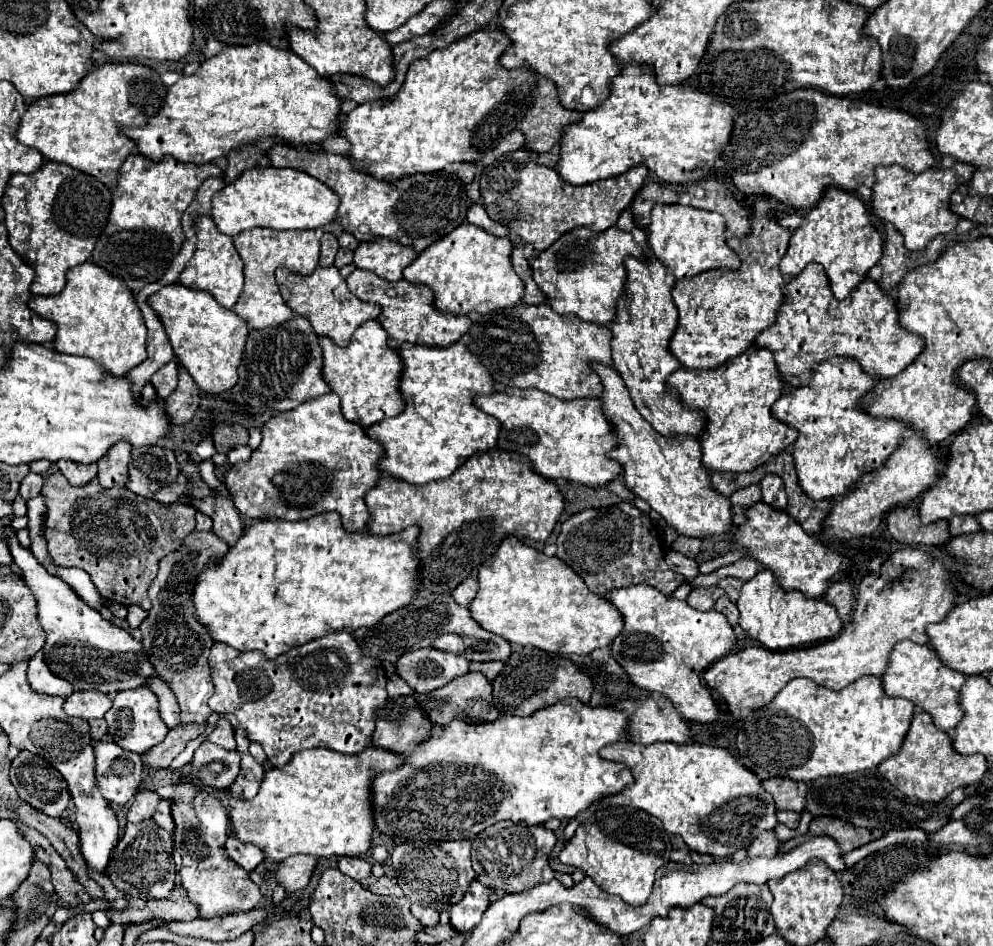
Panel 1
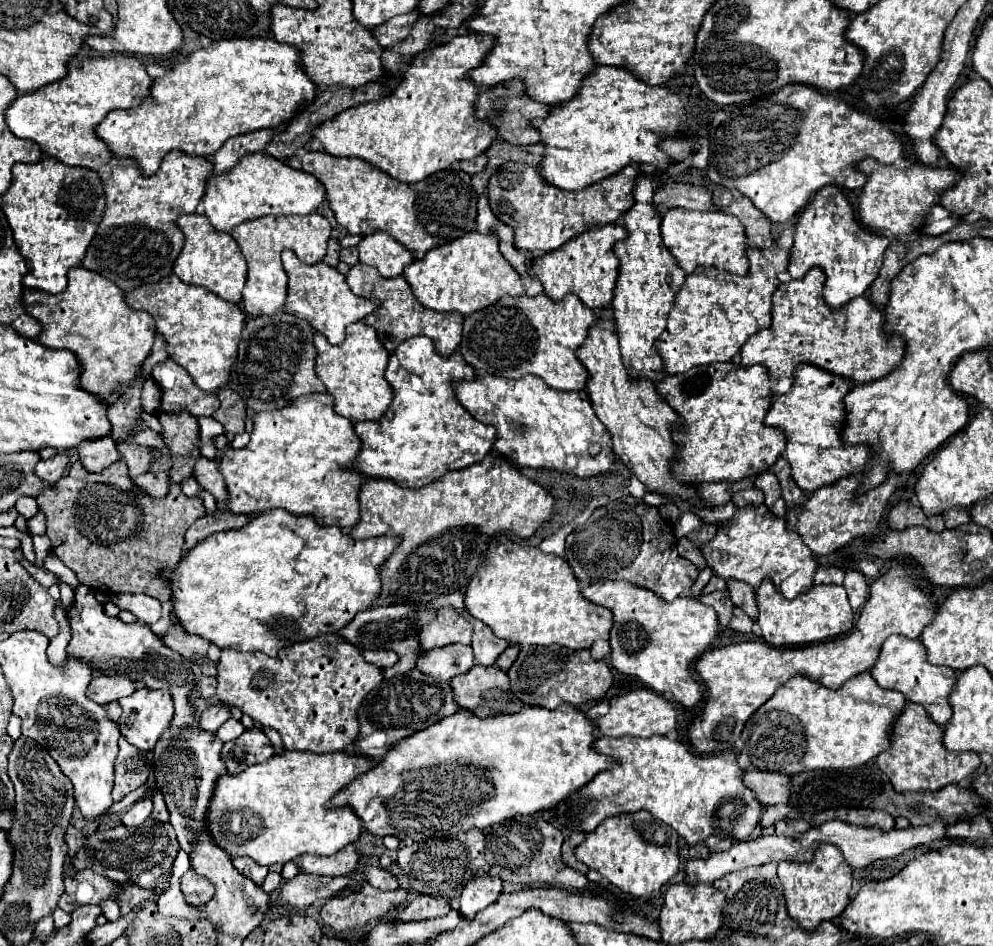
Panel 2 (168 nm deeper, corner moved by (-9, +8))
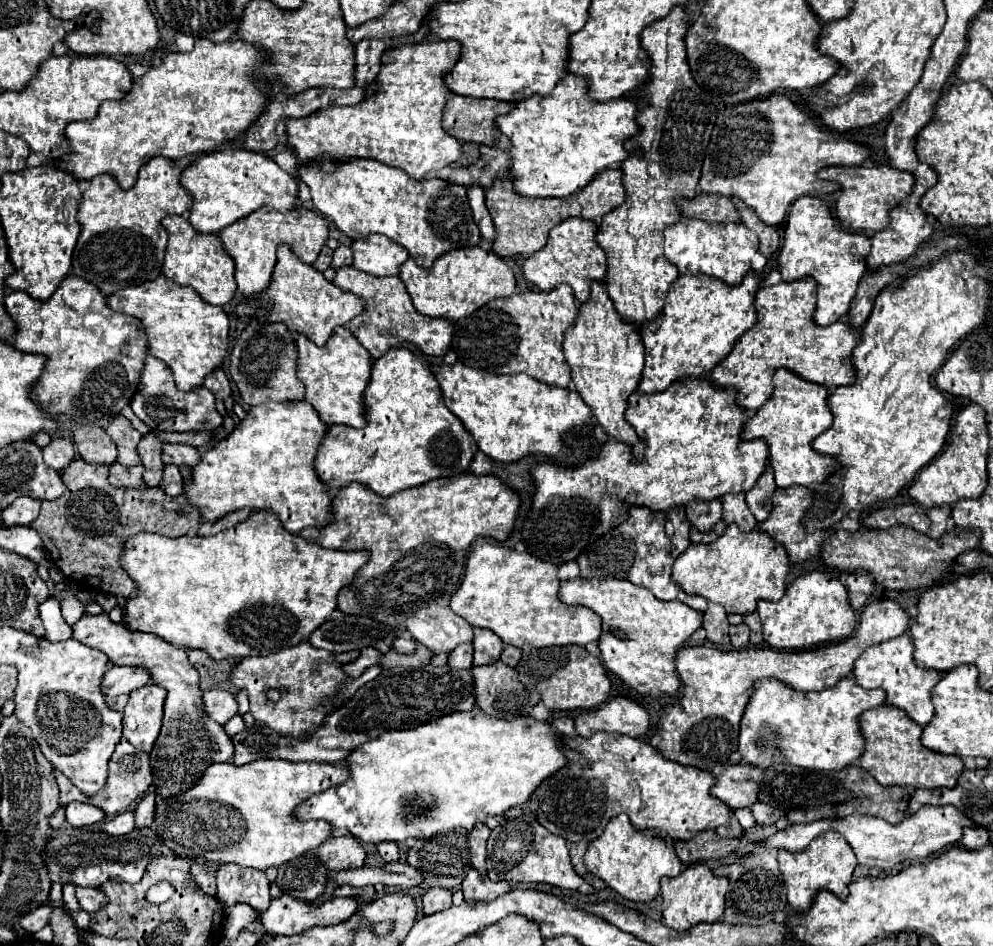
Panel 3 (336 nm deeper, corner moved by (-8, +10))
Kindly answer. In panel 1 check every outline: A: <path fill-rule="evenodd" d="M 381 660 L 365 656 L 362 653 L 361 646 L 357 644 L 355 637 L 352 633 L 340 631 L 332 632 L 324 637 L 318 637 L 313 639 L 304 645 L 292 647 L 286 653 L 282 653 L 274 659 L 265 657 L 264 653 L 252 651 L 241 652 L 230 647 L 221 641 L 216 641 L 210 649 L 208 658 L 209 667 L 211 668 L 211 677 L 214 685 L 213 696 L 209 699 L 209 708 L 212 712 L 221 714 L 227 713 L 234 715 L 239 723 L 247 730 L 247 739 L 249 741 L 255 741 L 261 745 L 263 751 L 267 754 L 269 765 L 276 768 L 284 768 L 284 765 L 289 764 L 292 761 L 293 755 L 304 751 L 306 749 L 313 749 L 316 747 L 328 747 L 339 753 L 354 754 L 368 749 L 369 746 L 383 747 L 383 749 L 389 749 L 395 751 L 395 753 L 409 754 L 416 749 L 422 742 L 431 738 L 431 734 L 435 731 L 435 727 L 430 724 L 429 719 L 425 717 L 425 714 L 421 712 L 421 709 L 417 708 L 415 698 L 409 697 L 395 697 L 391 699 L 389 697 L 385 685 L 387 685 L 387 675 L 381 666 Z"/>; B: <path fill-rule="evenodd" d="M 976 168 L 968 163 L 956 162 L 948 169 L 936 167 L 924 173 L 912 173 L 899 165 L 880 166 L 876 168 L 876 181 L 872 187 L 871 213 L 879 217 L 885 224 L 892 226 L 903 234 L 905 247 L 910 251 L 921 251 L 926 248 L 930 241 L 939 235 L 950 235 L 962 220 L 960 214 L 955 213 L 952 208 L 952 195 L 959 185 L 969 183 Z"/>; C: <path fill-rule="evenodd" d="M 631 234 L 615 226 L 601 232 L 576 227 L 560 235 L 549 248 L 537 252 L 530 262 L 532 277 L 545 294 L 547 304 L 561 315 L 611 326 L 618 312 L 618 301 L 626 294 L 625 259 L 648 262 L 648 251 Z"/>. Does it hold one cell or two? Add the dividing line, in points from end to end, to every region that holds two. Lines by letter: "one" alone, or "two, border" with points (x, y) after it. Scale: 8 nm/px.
A: two, border (390, 698), (379, 711), (379, 715), (376, 718), (375, 728), (372, 733), (372, 745)
B: one
C: one

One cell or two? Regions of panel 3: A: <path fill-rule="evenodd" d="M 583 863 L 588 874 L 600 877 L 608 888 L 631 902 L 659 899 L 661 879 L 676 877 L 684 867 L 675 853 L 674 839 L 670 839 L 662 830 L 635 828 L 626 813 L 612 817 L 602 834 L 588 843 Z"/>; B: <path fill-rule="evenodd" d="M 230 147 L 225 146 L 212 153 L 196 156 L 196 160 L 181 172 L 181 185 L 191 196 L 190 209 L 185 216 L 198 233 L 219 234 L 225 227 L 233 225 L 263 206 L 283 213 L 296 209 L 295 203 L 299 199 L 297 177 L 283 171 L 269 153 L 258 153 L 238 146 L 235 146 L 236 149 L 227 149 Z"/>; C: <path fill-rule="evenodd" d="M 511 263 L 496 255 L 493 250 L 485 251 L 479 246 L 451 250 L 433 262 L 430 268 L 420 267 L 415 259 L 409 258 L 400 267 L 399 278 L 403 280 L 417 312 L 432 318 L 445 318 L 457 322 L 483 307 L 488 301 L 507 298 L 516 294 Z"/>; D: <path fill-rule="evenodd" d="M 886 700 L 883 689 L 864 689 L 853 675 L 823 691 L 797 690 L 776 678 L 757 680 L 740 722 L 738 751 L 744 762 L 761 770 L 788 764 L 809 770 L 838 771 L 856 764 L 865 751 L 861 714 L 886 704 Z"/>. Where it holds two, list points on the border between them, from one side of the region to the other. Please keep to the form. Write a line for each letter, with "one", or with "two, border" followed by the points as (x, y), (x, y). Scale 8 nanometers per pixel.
A: one
B: one
C: one
D: one

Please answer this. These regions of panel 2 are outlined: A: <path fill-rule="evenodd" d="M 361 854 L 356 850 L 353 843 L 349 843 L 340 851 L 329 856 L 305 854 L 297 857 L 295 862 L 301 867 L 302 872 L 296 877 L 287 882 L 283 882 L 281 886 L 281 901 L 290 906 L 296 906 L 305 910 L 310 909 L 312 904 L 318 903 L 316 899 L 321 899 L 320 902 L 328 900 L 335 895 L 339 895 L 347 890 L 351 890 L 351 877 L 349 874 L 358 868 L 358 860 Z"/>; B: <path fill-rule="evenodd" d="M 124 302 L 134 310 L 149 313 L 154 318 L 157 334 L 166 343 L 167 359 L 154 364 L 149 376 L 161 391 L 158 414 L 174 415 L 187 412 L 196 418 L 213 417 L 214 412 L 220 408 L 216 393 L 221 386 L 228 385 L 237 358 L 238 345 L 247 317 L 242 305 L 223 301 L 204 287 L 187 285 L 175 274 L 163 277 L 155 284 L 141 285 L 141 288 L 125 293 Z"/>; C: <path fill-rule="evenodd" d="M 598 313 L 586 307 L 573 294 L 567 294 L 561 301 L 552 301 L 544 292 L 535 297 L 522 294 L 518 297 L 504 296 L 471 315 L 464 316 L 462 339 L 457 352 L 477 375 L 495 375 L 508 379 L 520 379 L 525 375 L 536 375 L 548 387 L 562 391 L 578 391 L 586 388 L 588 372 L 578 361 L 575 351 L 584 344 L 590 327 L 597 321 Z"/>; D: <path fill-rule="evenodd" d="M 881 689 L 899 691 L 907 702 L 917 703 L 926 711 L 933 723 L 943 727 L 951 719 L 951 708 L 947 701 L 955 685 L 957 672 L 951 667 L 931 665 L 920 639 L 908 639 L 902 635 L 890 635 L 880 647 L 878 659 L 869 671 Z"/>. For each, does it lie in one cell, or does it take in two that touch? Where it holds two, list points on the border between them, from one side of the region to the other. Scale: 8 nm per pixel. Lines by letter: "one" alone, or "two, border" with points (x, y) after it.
A: two, border (302, 872), (331, 876), (346, 874), (348, 876)
B: two, border (167, 358), (169, 357), (177, 362), (203, 392), (215, 393)
C: one
D: one

